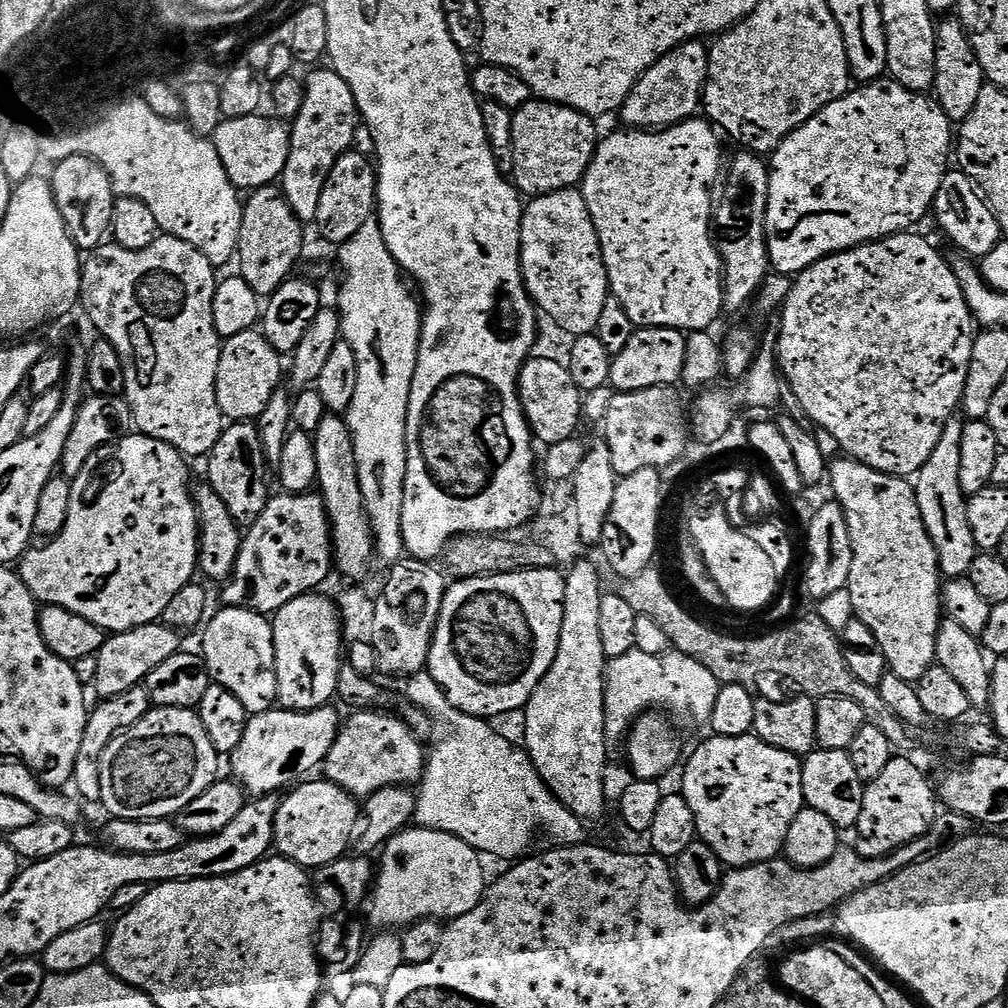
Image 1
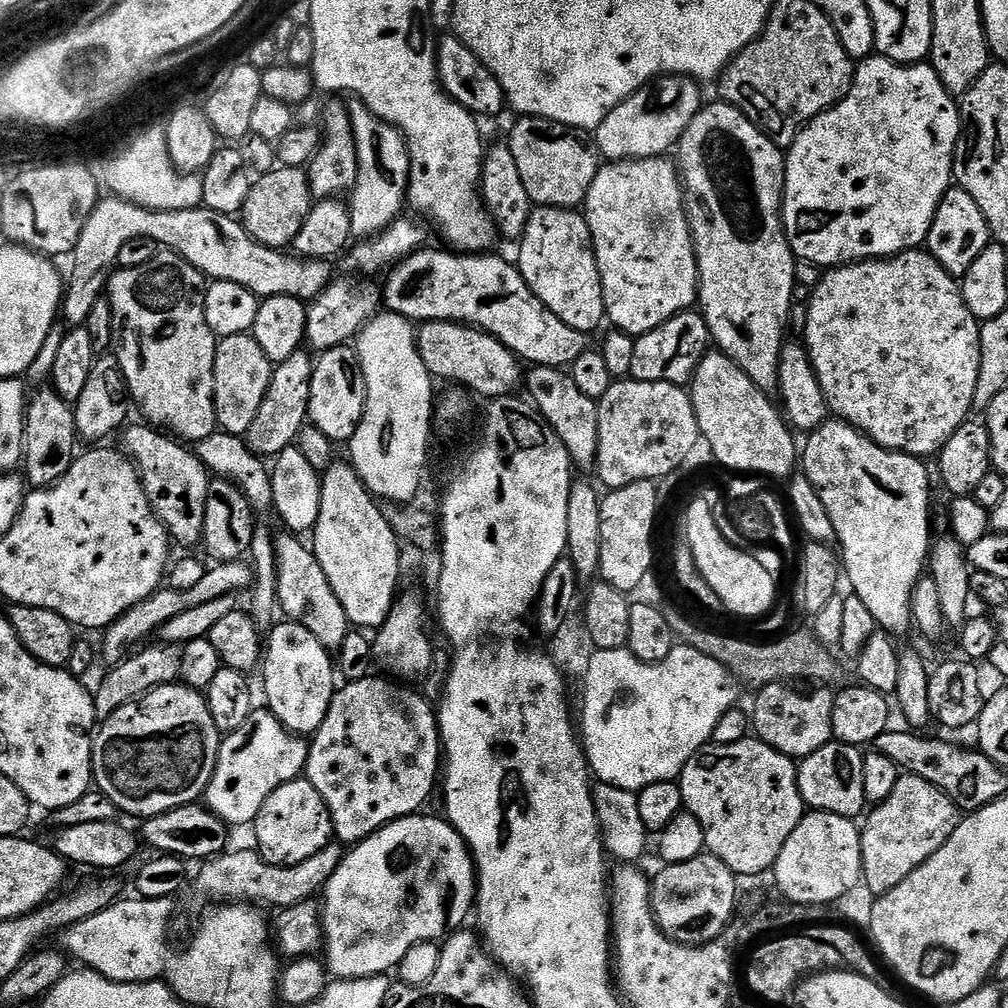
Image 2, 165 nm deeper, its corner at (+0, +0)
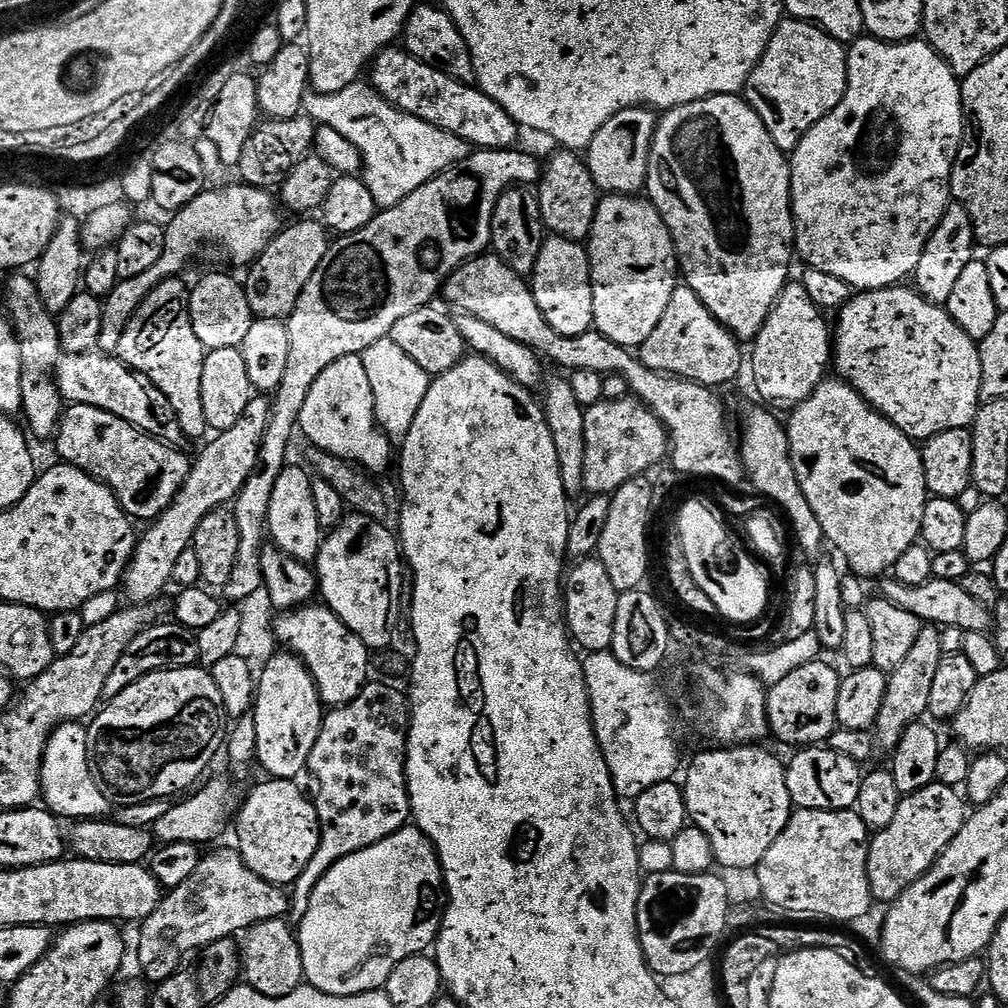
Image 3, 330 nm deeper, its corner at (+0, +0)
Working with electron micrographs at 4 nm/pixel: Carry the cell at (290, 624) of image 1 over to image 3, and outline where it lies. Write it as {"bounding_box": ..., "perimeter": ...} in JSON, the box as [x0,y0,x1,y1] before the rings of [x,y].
{"bounding_box":[254,650,326,780],"perimeter":[[[280,650],[259,669],[254,713],[257,724],[256,760],[259,767],[264,767],[269,777],[278,780],[296,780],[299,772],[303,773],[308,767],[308,759],[314,750],[314,742],[318,742],[318,734],[324,725],[326,715],[320,691],[316,689],[314,678],[299,656],[288,650]]]}

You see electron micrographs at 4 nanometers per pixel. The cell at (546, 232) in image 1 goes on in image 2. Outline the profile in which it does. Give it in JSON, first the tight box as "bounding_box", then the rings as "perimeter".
{"bounding_box":[518,207,605,333],"perimeter":[[[533,207],[530,218],[526,222],[526,230],[518,241],[520,260],[518,267],[522,278],[530,286],[530,290],[547,306],[566,326],[579,332],[595,333],[594,330],[601,323],[605,323],[604,295],[602,282],[598,274],[596,251],[592,249],[592,235],[588,229],[588,222],[579,211],[571,208],[542,208]]]}

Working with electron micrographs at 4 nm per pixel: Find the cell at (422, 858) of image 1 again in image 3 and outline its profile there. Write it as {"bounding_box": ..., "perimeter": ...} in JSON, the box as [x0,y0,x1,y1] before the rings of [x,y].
{"bounding_box":[298,826,445,996],"perimeter":[[[415,826],[399,828],[382,842],[342,858],[314,886],[310,906],[298,920],[305,981],[331,996],[357,996],[383,989],[398,962],[427,953],[435,945],[444,926],[445,907],[444,867],[427,834]]]}

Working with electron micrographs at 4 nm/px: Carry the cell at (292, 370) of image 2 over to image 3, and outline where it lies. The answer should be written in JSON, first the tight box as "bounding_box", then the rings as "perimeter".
{"bounding_box":[122,395,269,605],"perimeter":[[[257,395],[250,402],[250,406],[246,406],[246,414],[242,414],[242,418],[238,418],[238,422],[230,426],[230,430],[219,433],[213,444],[203,445],[204,453],[191,465],[184,488],[176,495],[176,501],[162,515],[151,521],[149,528],[152,529],[145,536],[143,533],[142,539],[136,545],[136,553],[132,556],[132,563],[122,581],[123,591],[128,591],[128,596],[132,599],[129,601],[133,605],[155,601],[155,596],[164,587],[172,584],[174,562],[178,562],[182,550],[192,547],[192,539],[202,518],[235,501],[244,483],[256,471],[269,415],[269,397]]]}

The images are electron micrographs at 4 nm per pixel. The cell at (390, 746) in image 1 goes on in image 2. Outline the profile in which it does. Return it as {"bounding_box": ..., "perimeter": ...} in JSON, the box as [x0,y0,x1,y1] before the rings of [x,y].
{"bounding_box":[306,674,442,846],"perimeter":[[[375,674],[363,676],[360,680],[349,680],[337,691],[330,702],[330,710],[326,710],[326,718],[322,722],[322,726],[311,737],[308,745],[308,767],[306,769],[306,778],[314,786],[314,790],[318,790],[318,794],[322,794],[322,802],[326,802],[328,813],[332,819],[333,837],[341,845],[355,846],[360,841],[365,840],[367,836],[372,836],[380,828],[384,828],[390,822],[401,820],[403,816],[415,816],[421,811],[420,808],[428,800],[428,795],[432,792],[432,787],[437,787],[438,777],[442,772],[442,749],[440,747],[440,725],[438,723],[438,712],[435,707],[432,708],[429,697],[416,692],[411,692],[411,687],[405,686],[400,682],[393,682],[388,678],[379,680]]]}

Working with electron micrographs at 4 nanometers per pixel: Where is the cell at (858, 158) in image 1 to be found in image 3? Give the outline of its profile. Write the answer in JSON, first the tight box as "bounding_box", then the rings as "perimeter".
{"bounding_box":[790,38,966,292],"perimeter":[[[861,38],[855,44],[848,48],[848,89],[842,98],[842,102],[833,112],[826,118],[822,118],[808,131],[802,138],[802,142],[798,142],[796,151],[791,153],[790,163],[792,166],[792,220],[796,223],[796,238],[794,241],[795,251],[805,261],[803,262],[809,268],[817,268],[822,270],[822,274],[834,274],[834,278],[842,278],[842,282],[849,284],[853,290],[863,290],[865,292],[873,292],[879,288],[895,288],[903,285],[904,280],[915,273],[918,266],[918,258],[922,258],[922,250],[926,246],[926,242],[930,238],[930,234],[938,226],[938,222],[942,218],[942,214],[948,209],[950,197],[952,194],[952,167],[954,162],[961,155],[960,143],[964,140],[964,120],[966,124],[966,113],[964,111],[964,103],[960,97],[961,81],[954,75],[952,68],[929,46],[927,42],[920,38],[913,38],[903,42],[889,42],[886,40],[877,40],[875,38]]]}

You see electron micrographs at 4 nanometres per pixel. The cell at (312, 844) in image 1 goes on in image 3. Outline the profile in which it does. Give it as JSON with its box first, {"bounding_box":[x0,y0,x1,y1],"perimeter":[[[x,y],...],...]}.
{"bounding_box":[234,778,320,886],"perimeter":[[[275,778],[265,779],[265,784],[260,784],[248,797],[243,797],[242,803],[238,808],[238,815],[234,821],[234,832],[236,828],[236,840],[235,843],[238,845],[238,851],[240,857],[246,862],[246,866],[254,874],[258,874],[258,878],[262,878],[266,882],[271,884],[278,884],[281,886],[292,886],[295,885],[296,879],[302,874],[302,870],[306,870],[306,866],[310,866],[310,858],[314,858],[314,854],[318,850],[318,842],[320,841],[320,819],[316,813],[316,805],[311,799],[308,800],[304,797],[304,792],[299,788],[299,783],[296,780],[278,780]]]}

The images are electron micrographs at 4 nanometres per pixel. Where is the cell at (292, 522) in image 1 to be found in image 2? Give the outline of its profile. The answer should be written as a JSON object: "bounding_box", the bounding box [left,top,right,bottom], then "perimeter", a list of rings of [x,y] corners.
{"bounding_box":[103,560,253,666],"perimeter":[[[238,560],[220,562],[212,567],[205,571],[204,577],[196,585],[189,588],[165,587],[163,590],[157,590],[150,598],[138,602],[138,606],[126,610],[126,614],[115,620],[109,628],[103,629],[105,665],[115,666],[119,664],[133,649],[143,645],[149,639],[147,636],[152,631],[153,635],[157,630],[163,628],[166,622],[170,622],[172,618],[178,618],[178,614],[182,614],[182,610],[190,610],[194,606],[214,602],[214,598],[240,594],[240,591],[244,592],[253,580],[253,569],[247,563]]]}

